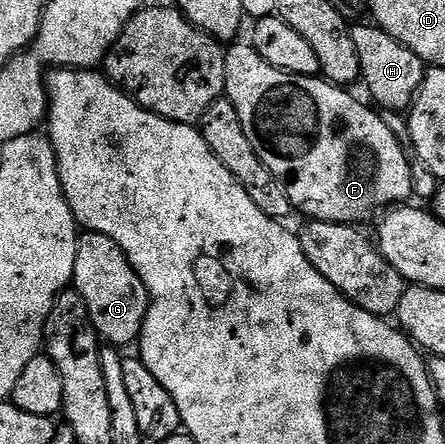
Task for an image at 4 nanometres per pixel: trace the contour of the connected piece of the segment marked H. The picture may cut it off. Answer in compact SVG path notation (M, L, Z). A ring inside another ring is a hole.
M368 26L352 28L355 50L359 53L361 79L363 84L365 83L366 89L369 90L370 97L368 96L368 98L378 108L385 111L408 112L409 108L413 106L413 100L417 97L417 90L425 80L427 64L415 53L411 53L411 49L407 49L402 43L395 41L395 37L391 37L380 27Z

